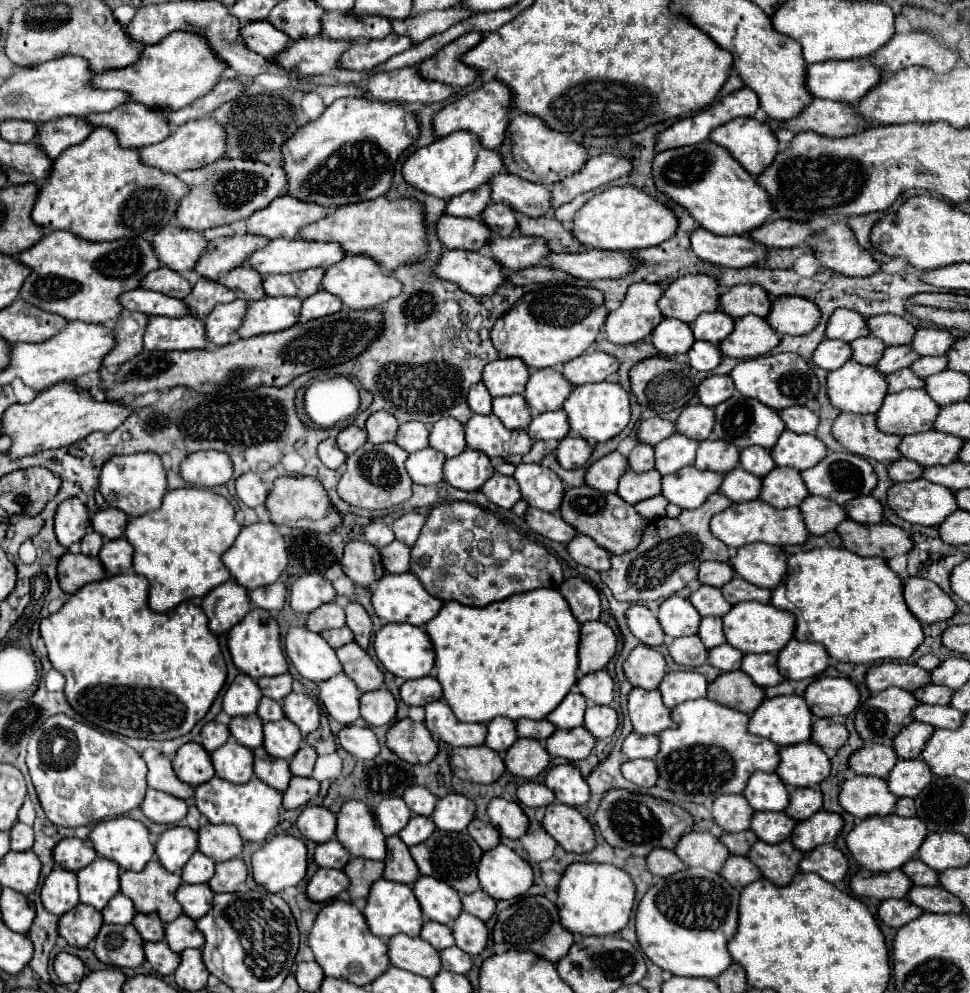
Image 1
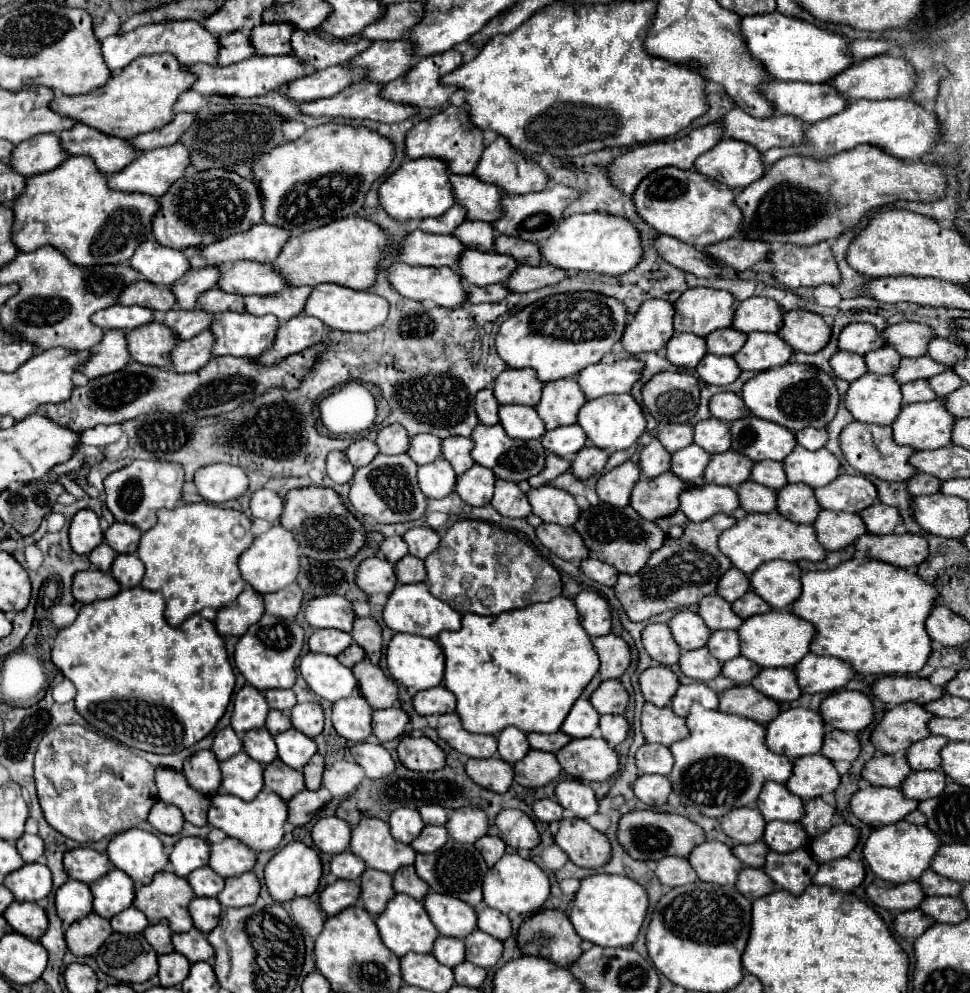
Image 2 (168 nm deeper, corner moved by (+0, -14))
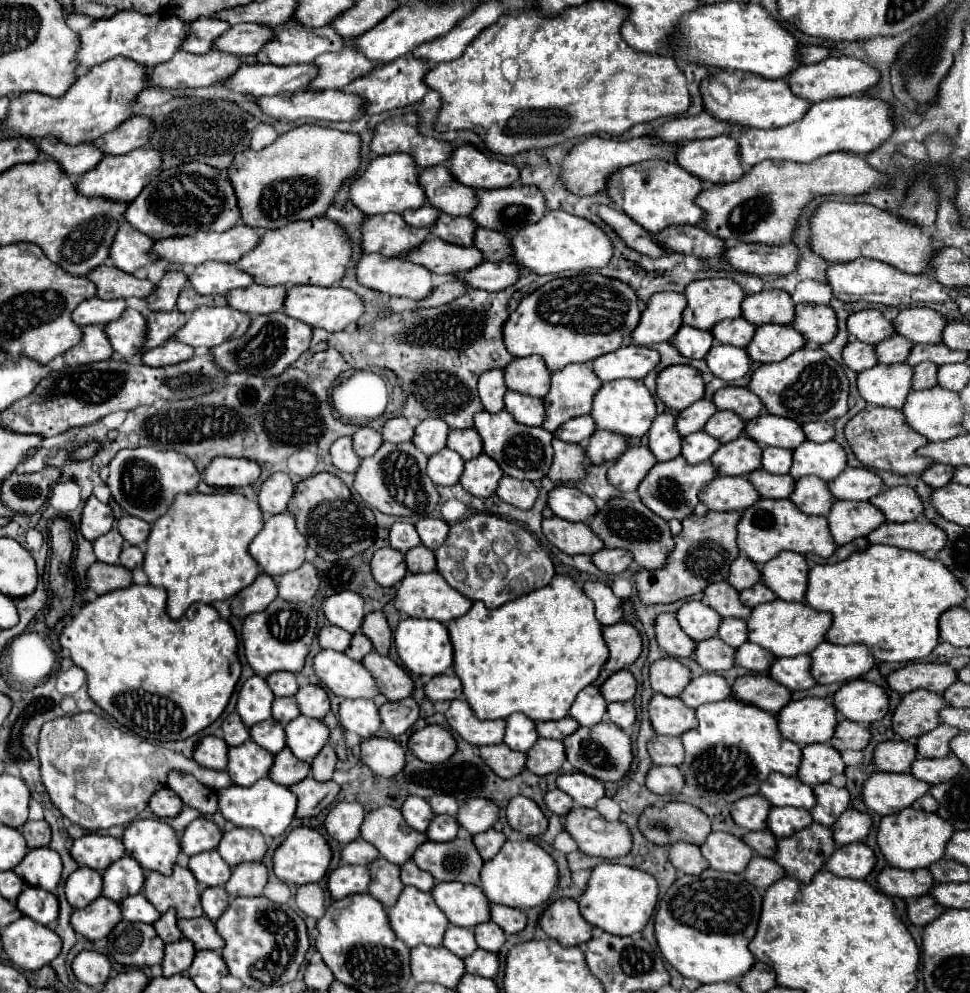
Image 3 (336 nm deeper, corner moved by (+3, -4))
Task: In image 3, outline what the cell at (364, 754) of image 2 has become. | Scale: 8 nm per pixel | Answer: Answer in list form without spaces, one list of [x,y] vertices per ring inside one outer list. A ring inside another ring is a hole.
[[[369,738],[361,742],[361,762],[377,776],[391,778],[405,766],[405,750],[393,738]]]

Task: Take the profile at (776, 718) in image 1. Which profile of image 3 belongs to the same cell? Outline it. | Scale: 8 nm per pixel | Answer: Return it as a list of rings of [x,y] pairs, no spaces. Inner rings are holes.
[[[823,698],[791,700],[777,714],[777,726],[783,738],[807,746],[825,743],[835,732],[837,710]]]

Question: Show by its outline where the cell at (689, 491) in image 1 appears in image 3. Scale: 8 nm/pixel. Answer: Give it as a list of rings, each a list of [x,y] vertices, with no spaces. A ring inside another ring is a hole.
[[[717,474],[711,482],[701,488],[699,500],[709,510],[737,510],[743,512],[749,504],[759,500],[759,494],[753,490],[751,482],[745,476],[721,476]]]

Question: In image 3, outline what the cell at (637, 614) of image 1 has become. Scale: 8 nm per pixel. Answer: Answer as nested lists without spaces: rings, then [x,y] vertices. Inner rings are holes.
[[[659,614],[655,620],[655,638],[663,652],[673,658],[689,658],[695,642],[681,630],[675,614]]]

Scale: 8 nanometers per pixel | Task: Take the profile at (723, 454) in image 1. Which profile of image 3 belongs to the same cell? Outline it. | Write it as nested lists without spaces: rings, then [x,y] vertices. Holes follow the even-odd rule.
[[[739,436],[727,444],[721,444],[719,450],[713,454],[711,464],[719,474],[725,476],[738,476],[749,474],[761,466],[761,446],[753,442],[751,438]],[[745,468],[745,470],[735,470]]]

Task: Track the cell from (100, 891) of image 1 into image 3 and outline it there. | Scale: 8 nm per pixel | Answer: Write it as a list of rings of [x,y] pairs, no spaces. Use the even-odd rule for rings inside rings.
[[[123,856],[103,872],[103,896],[113,902],[121,902],[131,894],[139,894],[143,882],[145,874],[141,866],[133,858]]]

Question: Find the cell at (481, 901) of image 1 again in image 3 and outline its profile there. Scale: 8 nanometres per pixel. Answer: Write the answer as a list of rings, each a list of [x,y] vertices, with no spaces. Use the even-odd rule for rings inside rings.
[[[491,904],[491,920],[507,934],[515,934],[525,928],[525,914],[517,908],[501,906],[501,904]]]

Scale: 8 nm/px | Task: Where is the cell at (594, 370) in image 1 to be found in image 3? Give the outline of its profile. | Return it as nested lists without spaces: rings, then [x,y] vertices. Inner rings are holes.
[[[621,346],[615,352],[603,354],[591,362],[591,370],[597,374],[601,382],[611,382],[617,378],[643,380],[649,370],[653,370],[659,362],[659,352],[649,346]]]

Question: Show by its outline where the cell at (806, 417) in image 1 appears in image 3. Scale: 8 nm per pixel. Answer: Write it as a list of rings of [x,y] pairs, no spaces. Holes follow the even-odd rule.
[[[807,422],[803,424],[803,432],[811,442],[827,442],[835,436],[835,428],[831,422]]]

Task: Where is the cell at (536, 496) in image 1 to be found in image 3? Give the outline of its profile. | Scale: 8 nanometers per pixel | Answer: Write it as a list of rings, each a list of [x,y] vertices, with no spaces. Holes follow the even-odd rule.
[[[561,484],[549,492],[547,506],[553,510],[555,516],[573,520],[573,522],[579,522],[579,520],[585,522],[597,512],[593,500],[587,494],[583,494],[573,486],[561,486]]]

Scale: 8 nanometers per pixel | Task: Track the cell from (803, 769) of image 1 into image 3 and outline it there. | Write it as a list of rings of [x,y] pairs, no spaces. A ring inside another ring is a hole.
[[[809,744],[803,748],[803,758],[797,770],[797,778],[807,786],[829,782],[835,774],[841,774],[845,764],[841,754],[829,744]]]

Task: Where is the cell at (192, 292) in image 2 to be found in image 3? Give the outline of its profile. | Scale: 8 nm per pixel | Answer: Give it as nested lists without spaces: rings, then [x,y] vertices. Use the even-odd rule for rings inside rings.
[[[173,270],[173,272],[167,272],[161,282],[157,284],[157,290],[153,292],[153,296],[147,298],[147,304],[151,310],[157,310],[157,312],[169,312],[177,306],[177,298],[179,298],[179,292],[189,284],[189,278],[185,272],[179,272],[179,270]]]

